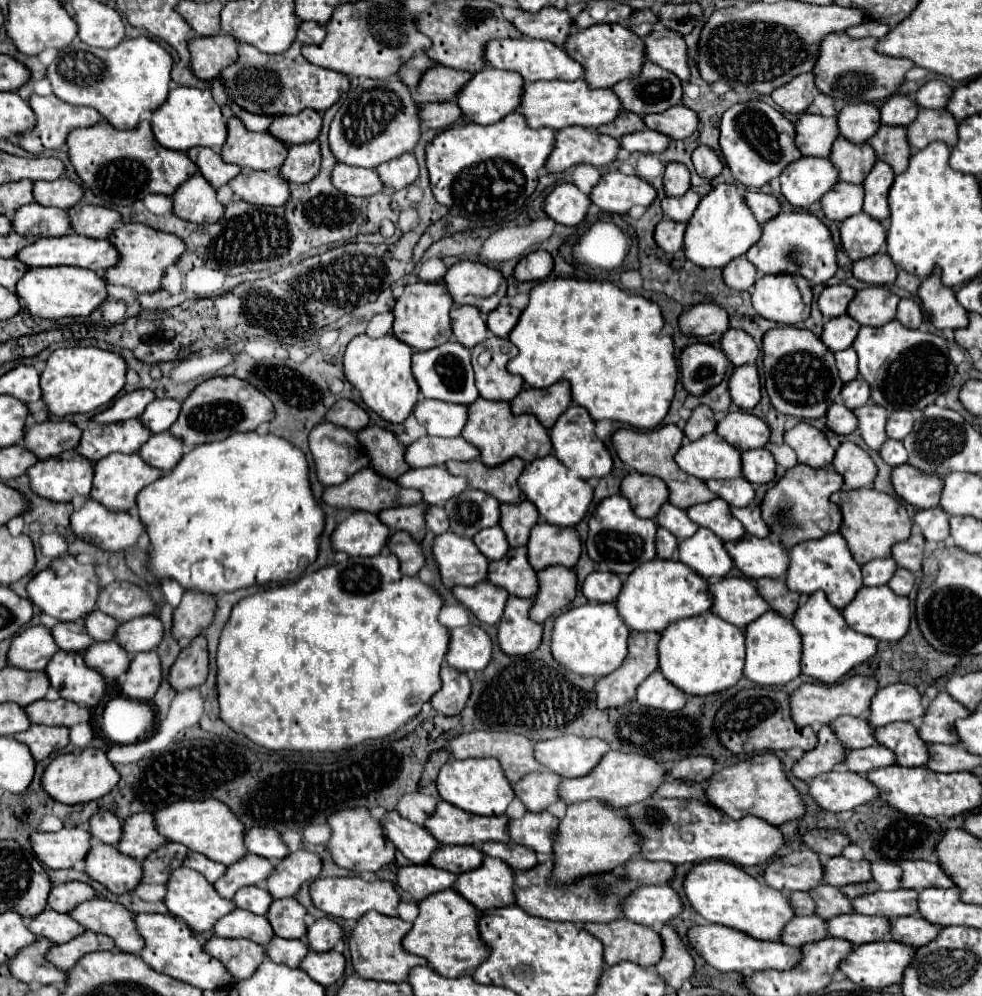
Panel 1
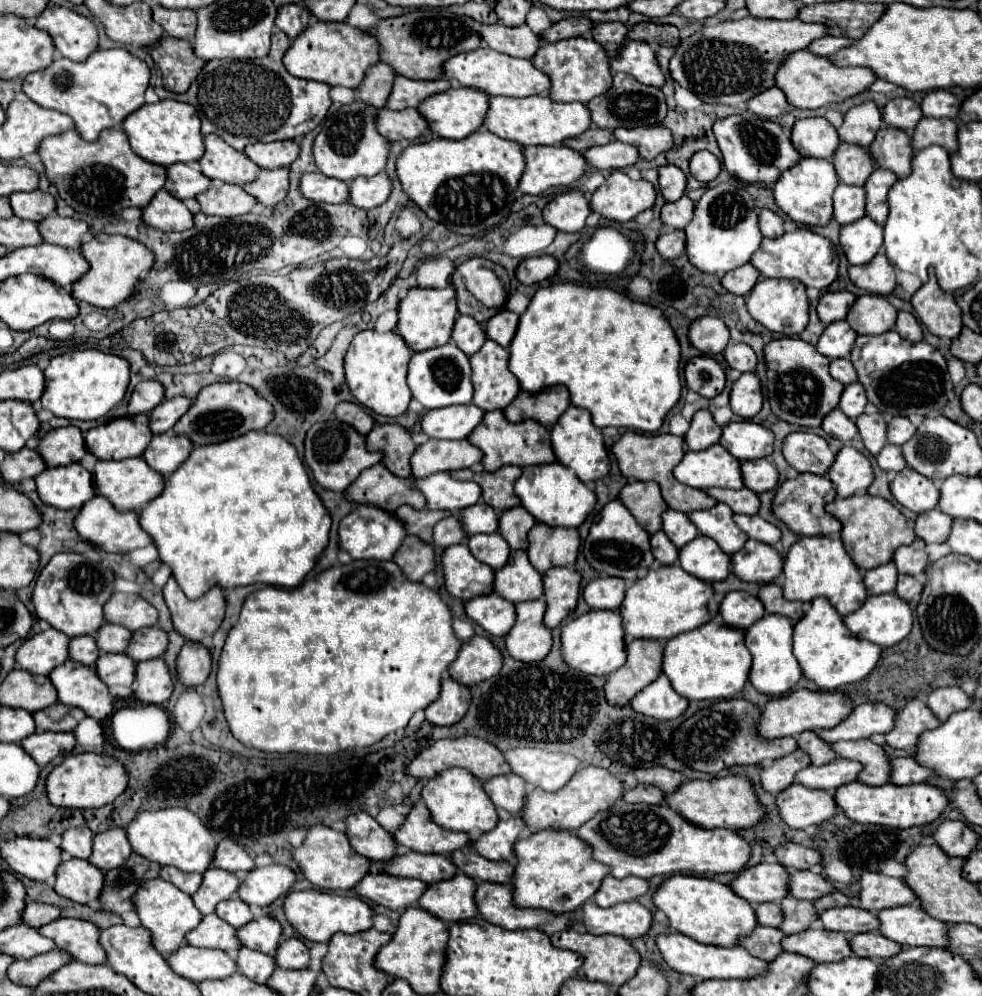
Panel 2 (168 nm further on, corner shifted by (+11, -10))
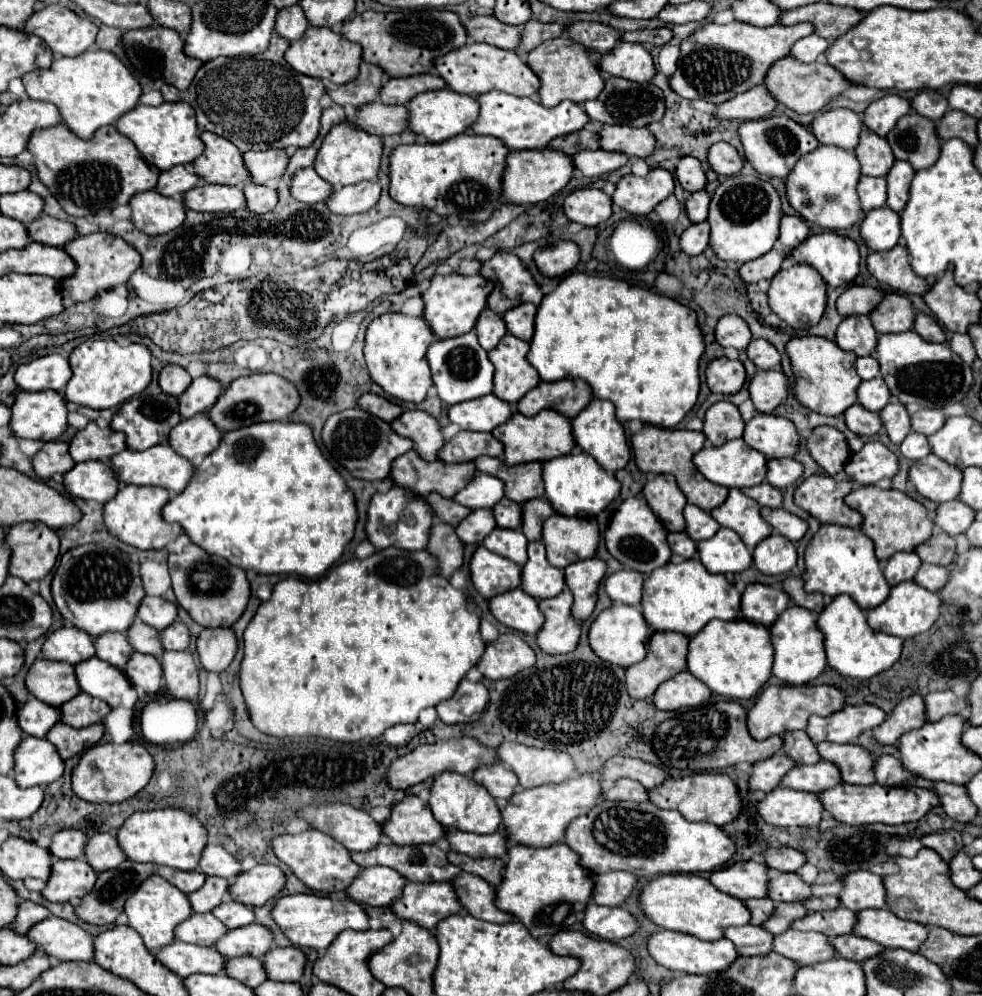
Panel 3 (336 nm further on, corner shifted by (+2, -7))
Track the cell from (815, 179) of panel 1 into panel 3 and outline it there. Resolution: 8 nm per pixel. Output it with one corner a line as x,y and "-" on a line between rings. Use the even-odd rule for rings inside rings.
818,146
802,156
786,180
786,198
790,206
808,222
826,230
844,230
858,222
860,202
856,184
860,178
860,164
852,150
838,146

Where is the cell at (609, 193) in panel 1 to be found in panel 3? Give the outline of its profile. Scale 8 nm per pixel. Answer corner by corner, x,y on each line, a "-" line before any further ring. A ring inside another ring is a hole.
656,168
648,176
638,178
634,174
626,174
616,184
612,194
612,202
622,210
634,216
646,216
674,192
674,178
668,170

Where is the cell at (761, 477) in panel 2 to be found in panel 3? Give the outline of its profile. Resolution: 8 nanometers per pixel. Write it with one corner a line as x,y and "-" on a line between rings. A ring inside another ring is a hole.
776,458
768,460
768,476
766,482
776,488
786,488
794,484
802,476
802,464
794,458

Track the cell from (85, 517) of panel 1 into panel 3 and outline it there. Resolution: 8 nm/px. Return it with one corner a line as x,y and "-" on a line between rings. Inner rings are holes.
122,484
118,494
104,504
104,526
114,538
122,540
124,544
130,544
140,550
152,550
152,548
160,550
170,540
182,534
182,528
178,524
168,524
160,516
168,498
170,496
164,488
146,488
146,486
140,488
140,486

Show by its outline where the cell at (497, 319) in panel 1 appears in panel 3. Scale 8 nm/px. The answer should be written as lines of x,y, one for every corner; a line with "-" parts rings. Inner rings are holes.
526,302
526,304
520,304
512,310
508,310
504,314
504,322
506,322
508,332
518,336
520,340
530,342
530,338
534,334
534,316
536,316
536,306

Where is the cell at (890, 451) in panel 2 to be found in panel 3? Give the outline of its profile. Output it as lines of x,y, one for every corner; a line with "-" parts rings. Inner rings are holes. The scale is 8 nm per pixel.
910,432
904,442
900,444
900,452
904,458
908,458
910,462
916,462
916,460
922,460
924,456
930,454
928,450
928,440
924,434
916,434
916,432

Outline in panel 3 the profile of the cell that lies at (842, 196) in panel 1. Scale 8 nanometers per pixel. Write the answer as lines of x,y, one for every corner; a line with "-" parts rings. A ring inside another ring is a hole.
860,178
856,186
862,212
882,208
886,204
886,178

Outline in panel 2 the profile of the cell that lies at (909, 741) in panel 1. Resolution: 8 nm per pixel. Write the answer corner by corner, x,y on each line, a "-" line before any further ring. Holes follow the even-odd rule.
837,741
831,745
837,757
853,759
863,765
857,781
863,785
883,785
887,779
887,757
883,749
871,741

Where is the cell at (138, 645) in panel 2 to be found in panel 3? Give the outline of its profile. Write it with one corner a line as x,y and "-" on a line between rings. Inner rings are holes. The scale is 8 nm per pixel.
172,624
160,630
160,642
164,650
186,650
190,642
190,632
184,624

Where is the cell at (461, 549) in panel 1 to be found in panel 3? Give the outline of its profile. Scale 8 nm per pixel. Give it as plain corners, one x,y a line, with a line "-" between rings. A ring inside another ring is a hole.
478,546
470,558
470,578
480,596
488,600
520,586
520,566

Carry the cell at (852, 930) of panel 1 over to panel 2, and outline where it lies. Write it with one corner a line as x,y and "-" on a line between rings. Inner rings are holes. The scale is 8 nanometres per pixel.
809,927
801,933
787,935
781,941
781,947
783,951
809,957
813,963
843,961
851,955
851,947
847,947
843,933
823,931
821,927

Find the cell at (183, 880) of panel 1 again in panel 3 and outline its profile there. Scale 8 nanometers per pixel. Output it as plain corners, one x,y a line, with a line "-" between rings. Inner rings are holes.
158,874
150,876
148,880
144,880
144,884
140,884
140,888
126,900
124,912
128,914
128,924
142,936
146,948
152,954
156,954
160,948
172,944
174,928
194,914
192,906
188,904
188,896
184,892
180,892
174,884
168,884

